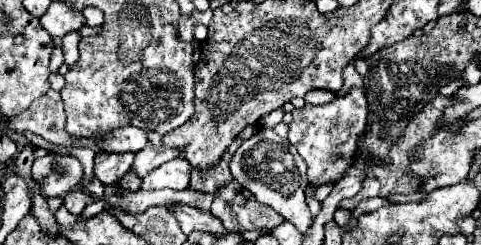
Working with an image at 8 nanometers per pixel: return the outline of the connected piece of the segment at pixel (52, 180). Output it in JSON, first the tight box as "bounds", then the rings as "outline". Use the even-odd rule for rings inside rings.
{"bounds":[33,153,83,197],"outline":[[[51,153],[43,159],[35,159],[33,177],[41,183],[45,197],[61,197],[81,181],[83,167],[79,159],[71,155]]]}

